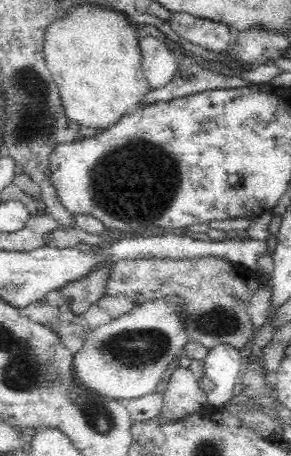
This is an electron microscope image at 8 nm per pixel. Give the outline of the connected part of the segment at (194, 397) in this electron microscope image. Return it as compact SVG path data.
M179 366L174 370L166 384L163 404L157 414L161 423L174 423L210 406L208 394L199 387L198 381L190 368Z

